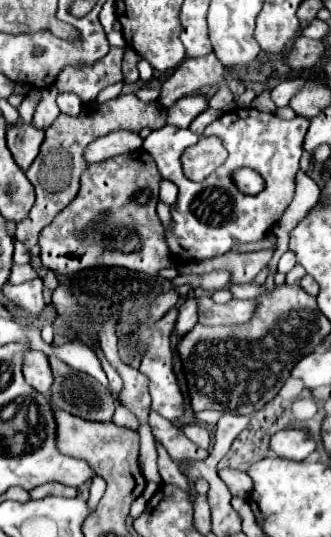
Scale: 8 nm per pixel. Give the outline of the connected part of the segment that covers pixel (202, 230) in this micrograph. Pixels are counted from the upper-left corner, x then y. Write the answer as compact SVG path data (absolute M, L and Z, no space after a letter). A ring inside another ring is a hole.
M238 107L224 113L220 119L212 121L204 129L202 137L220 137L224 141L224 147L228 149L228 159L212 175L208 175L208 179L200 183L186 179L180 165L182 151L190 145L196 145L200 141L200 135L174 125L164 125L162 129L152 131L144 139L142 147L154 157L156 165L160 167L160 175L178 187L178 199L172 205L174 225L172 231L166 233L166 241L174 259L212 259L216 255L228 253L238 241L260 241L270 231L270 227L279 221L294 197L295 176L300 169L298 161L302 157L302 141L308 127L308 117L296 115L292 121L286 121L254 107ZM240 167L250 167L258 171L266 181L266 189L254 197L240 193L236 183L232 183L232 173Z

